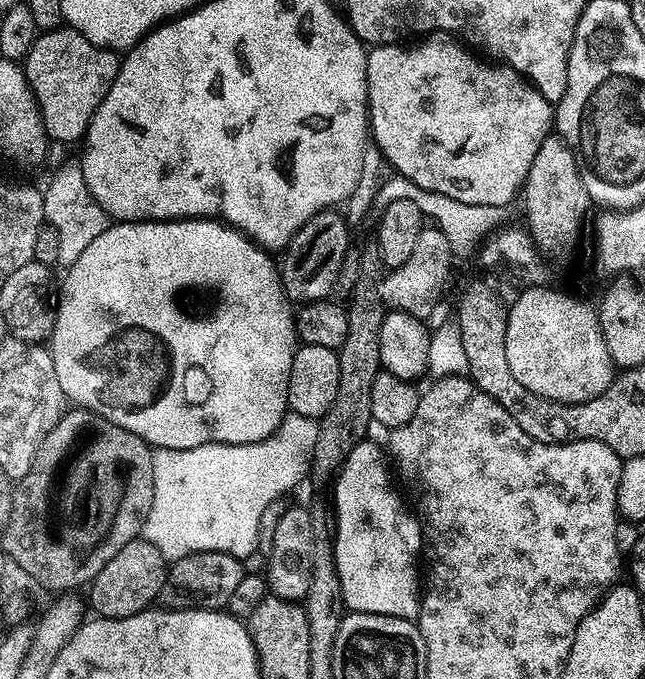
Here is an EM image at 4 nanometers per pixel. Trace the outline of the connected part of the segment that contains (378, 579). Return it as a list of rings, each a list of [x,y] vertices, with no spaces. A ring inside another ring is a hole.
[[[365,438],[358,446],[354,446],[348,461],[335,477],[334,543],[338,578],[342,582],[345,609],[366,614],[403,616],[405,620],[415,621],[420,614],[422,599],[422,580],[421,577],[420,580],[416,577],[416,559],[420,556],[420,540],[422,544],[422,525],[411,511],[404,512],[403,502],[396,497],[396,492],[392,489],[388,468],[390,472],[385,449],[383,452],[372,438]]]

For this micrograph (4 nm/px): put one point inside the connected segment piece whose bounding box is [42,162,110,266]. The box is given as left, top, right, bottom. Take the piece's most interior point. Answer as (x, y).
(69, 207)

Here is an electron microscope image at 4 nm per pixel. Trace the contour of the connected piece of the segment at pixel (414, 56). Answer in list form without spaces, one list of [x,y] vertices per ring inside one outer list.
[[[432,34],[421,44],[413,48],[404,49],[400,42],[390,44],[377,44],[368,52],[366,62],[366,74],[368,75],[368,115],[370,117],[370,136],[380,147],[380,152],[393,164],[399,175],[410,178],[418,186],[422,186],[431,192],[446,194],[458,202],[477,204],[478,206],[498,206],[499,208],[511,205],[511,200],[521,195],[524,180],[528,177],[530,162],[534,162],[534,154],[538,154],[538,146],[553,131],[554,106],[548,99],[536,89],[531,80],[526,79],[521,72],[516,72],[503,62],[489,62],[481,58],[475,51],[469,50],[463,43],[452,38],[445,38],[440,34]]]

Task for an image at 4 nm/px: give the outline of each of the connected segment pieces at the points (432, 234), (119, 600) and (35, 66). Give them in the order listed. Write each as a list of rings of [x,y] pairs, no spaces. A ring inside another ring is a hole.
[[[426,226],[414,246],[414,254],[402,262],[402,266],[391,269],[386,276],[386,304],[389,309],[399,310],[428,318],[436,308],[440,295],[444,292],[444,283],[452,272],[454,257],[450,250],[450,242],[446,242],[446,234],[435,226]]]
[[[137,538],[126,542],[102,570],[92,579],[87,589],[87,603],[90,605],[97,617],[106,620],[121,620],[130,618],[134,614],[143,612],[153,607],[154,601],[159,597],[162,586],[168,577],[169,565],[163,554],[150,541]],[[153,600],[153,604],[152,604]]]
[[[67,26],[41,31],[22,62],[24,76],[40,107],[49,141],[72,144],[83,141],[90,122],[120,69],[121,57],[111,48],[91,44],[82,33]]]

